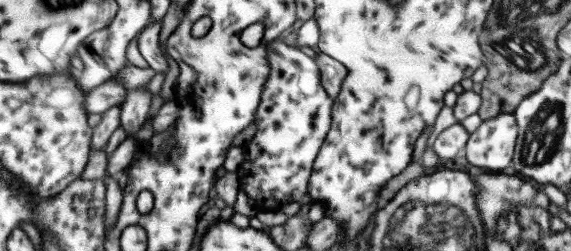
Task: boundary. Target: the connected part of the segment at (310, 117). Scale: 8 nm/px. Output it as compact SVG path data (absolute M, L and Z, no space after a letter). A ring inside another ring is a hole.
M282 36L272 40L269 43L268 52L270 75L269 78L266 79L266 83L264 83L264 91L262 91L260 107L258 107L258 111L256 111L256 119L254 119L254 125L256 125L256 135L252 137L249 145L244 148L243 164L240 167L240 171L238 171L238 175L241 178L241 189L244 191L244 193L246 193L246 195L248 195L248 197L250 197L250 199L252 199L252 201L254 201L254 209L257 210L257 212L272 212L281 210L283 205L292 203L293 201L300 201L300 199L306 195L308 191L308 182L313 172L313 166L315 165L316 157L318 156L318 153L320 152L320 149L326 140L327 133L331 128L331 112L333 105L333 98L330 98L327 95L326 91L321 85L321 71L319 70L315 58L312 58L306 55L306 53L302 52L298 45L287 45Z

